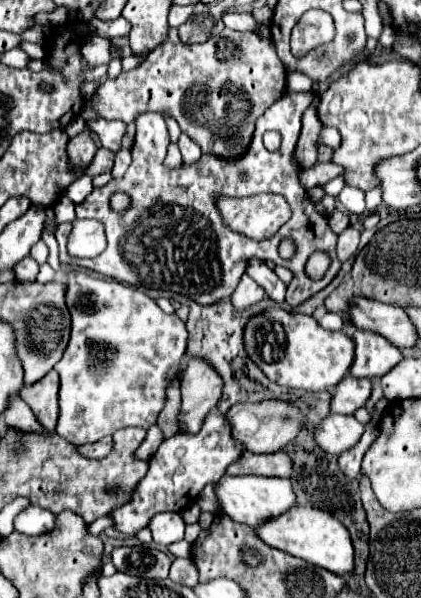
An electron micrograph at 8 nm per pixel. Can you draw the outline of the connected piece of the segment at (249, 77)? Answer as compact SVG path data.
M170 27L167 42L159 44L147 58L133 70L121 72L117 78L103 82L91 96L89 104L103 120L133 122L143 112L165 112L177 120L181 130L195 140L205 154L217 154L233 158L241 154L255 130L255 120L285 92L287 70L279 60L275 46L269 38L261 38L253 32L235 32L225 28L219 36L203 44L183 44L178 29Z

